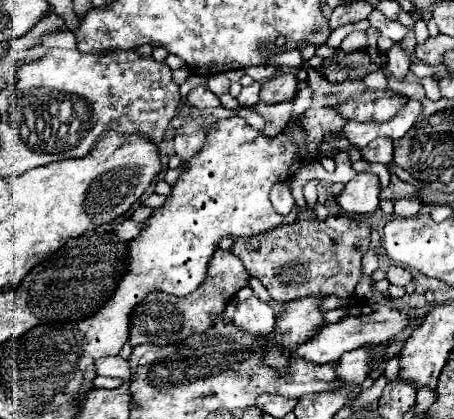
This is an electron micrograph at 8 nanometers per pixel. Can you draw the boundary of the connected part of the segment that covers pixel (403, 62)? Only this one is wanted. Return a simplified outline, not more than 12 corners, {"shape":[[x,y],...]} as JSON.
{"shape":[[401,40],[387,50],[389,70],[403,80],[411,54],[401,46]]}

